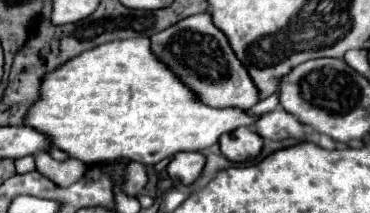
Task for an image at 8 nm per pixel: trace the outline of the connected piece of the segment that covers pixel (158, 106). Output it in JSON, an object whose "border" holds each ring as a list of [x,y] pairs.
{"border":[[[138,36],[96,46],[96,50],[82,52],[58,70],[46,74],[42,80],[42,96],[28,112],[24,124],[48,134],[56,148],[84,164],[132,158],[152,166],[182,150],[200,152],[210,148],[224,132],[250,126],[258,118],[258,114],[248,114],[242,108],[212,108],[204,104],[192,90],[188,90],[188,86],[184,86],[184,82],[180,82],[180,78],[176,78],[176,74],[172,74],[172,70],[168,70],[168,66],[164,66],[164,62],[158,62],[156,54],[152,54],[150,38]]]}

